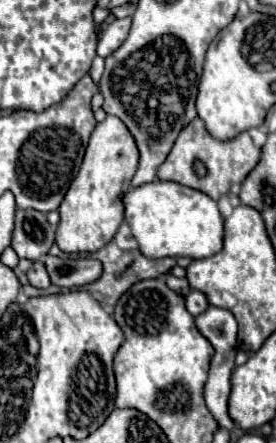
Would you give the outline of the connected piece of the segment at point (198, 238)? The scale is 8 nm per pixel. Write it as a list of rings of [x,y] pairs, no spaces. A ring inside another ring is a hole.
[[[155,180],[125,194],[125,220],[147,258],[187,256],[209,258],[223,248],[223,218],[217,202],[207,194],[177,182]]]

